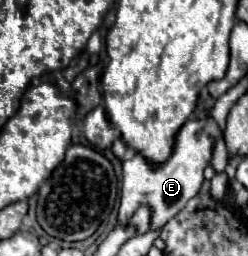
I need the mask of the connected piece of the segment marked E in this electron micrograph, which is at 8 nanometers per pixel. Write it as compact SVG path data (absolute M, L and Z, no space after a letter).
M205 114L197 120L189 120L181 126L181 130L175 134L173 152L165 162L153 164L147 158L143 158L139 152L135 152L133 158L127 158L123 162L121 202L119 202L119 212L117 212L115 224L127 226L139 206L147 206L151 210L149 230L159 230L173 216L177 216L185 208L185 204L199 192L199 188L203 184L203 170L211 162L215 140L219 136L221 136L221 130L217 128L217 122L211 118L211 114Z

